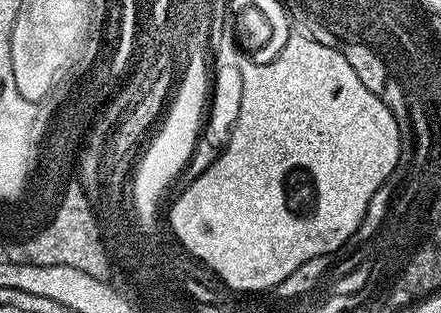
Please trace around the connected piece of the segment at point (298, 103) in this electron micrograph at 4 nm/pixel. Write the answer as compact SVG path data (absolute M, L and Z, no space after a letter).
M302 33L299 39L297 34L290 34L287 37L287 43L284 45L281 53L270 63L261 61L255 62L253 66L245 71L247 85L244 93L238 98L236 104L236 114L233 116L234 128L230 131L230 140L226 143L226 148L219 150L215 154L212 165L200 173L192 181L192 185L181 188L177 193L178 200L170 207L170 227L173 236L181 236L206 259L206 263L214 263L234 287L245 289L246 285L255 285L259 291L269 291L274 289L278 283L285 281L289 274L295 273L300 265L320 250L327 250L331 245L337 245L340 237L347 233L356 233L359 226L365 221L365 210L368 209L372 201L373 194L376 193L389 174L396 169L396 163L400 157L401 141L400 129L397 128L396 117L390 112L387 105L376 93L368 93L368 88L356 78L356 73L348 61L334 48L320 44Z

